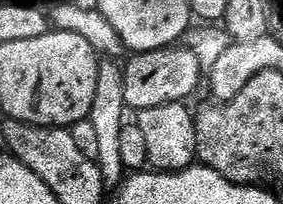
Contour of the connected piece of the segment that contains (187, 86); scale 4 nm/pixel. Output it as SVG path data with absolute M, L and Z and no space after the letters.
M172 46L162 48L156 52L140 52L130 57L132 60L125 64L123 68L123 77L125 78L125 102L128 109L136 113L149 110L153 106L165 106L166 104L181 104L190 101L190 96L199 88L199 83L204 83L205 69L193 54L193 50L186 46Z

